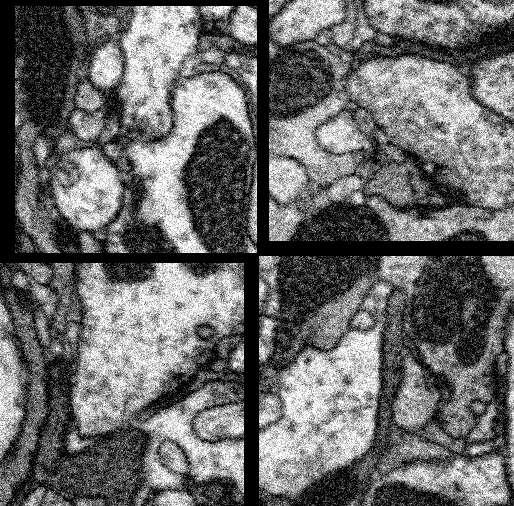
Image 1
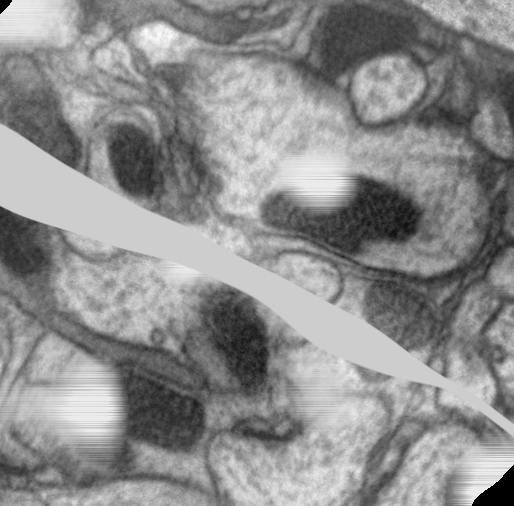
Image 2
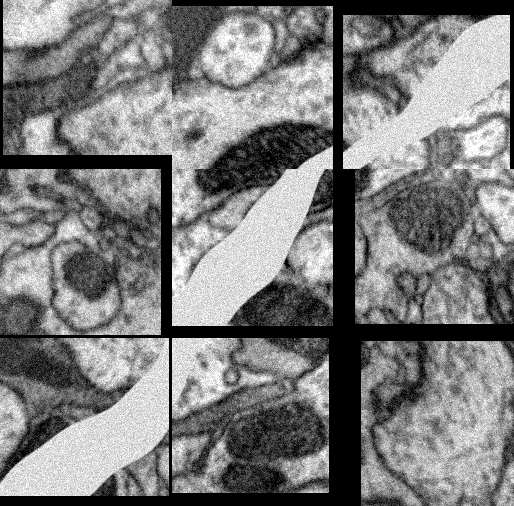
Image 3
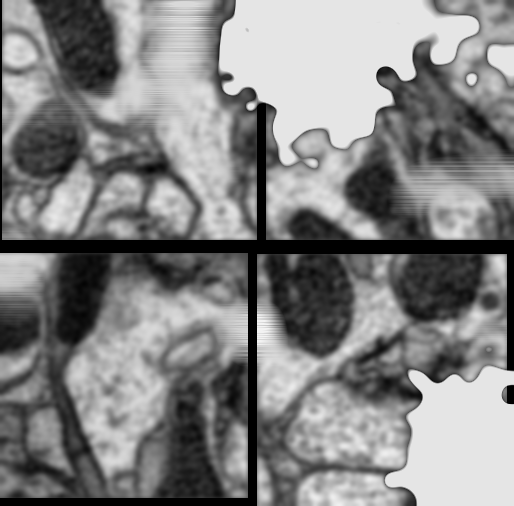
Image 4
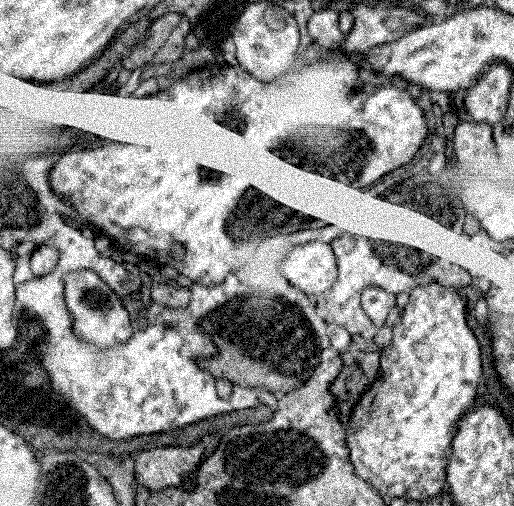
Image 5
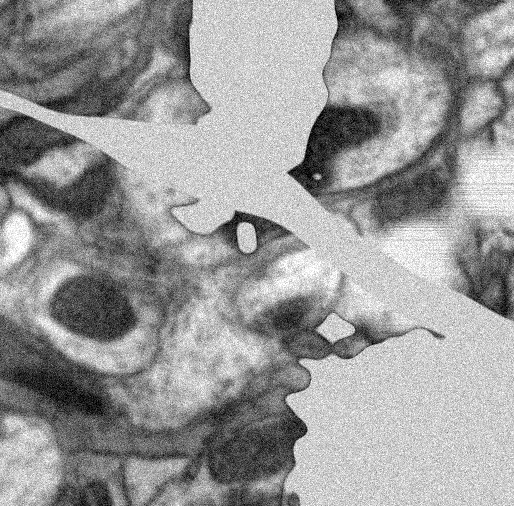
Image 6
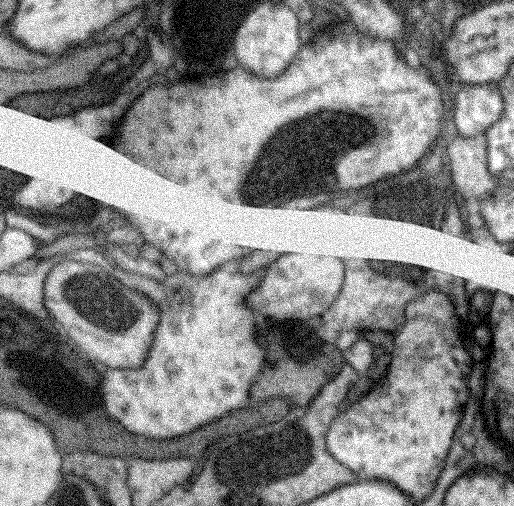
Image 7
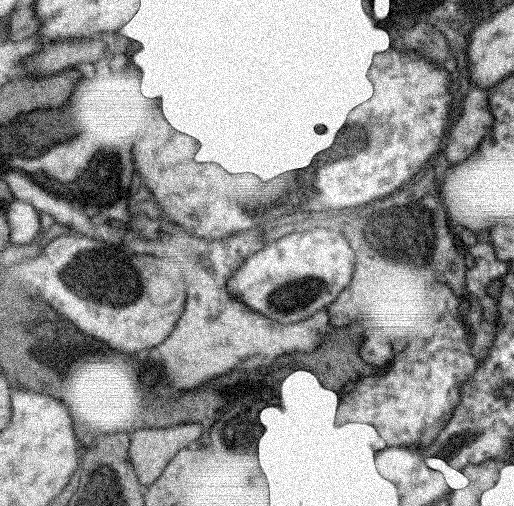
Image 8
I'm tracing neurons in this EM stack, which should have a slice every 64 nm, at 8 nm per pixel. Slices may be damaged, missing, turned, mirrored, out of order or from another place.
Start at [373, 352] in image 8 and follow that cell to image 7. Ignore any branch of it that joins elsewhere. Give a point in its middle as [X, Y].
[359, 355]

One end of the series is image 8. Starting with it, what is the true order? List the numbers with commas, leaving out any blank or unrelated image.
8, 6, 7, 2, 3, 5, 1, 4

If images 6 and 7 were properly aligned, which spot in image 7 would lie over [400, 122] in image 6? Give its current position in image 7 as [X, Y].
[396, 125]

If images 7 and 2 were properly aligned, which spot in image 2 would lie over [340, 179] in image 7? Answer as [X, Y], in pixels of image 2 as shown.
[356, 251]

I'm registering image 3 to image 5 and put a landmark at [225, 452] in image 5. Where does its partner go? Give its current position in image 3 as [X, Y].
[233, 434]

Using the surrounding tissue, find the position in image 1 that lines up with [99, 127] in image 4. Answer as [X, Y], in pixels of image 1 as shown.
[244, 89]

